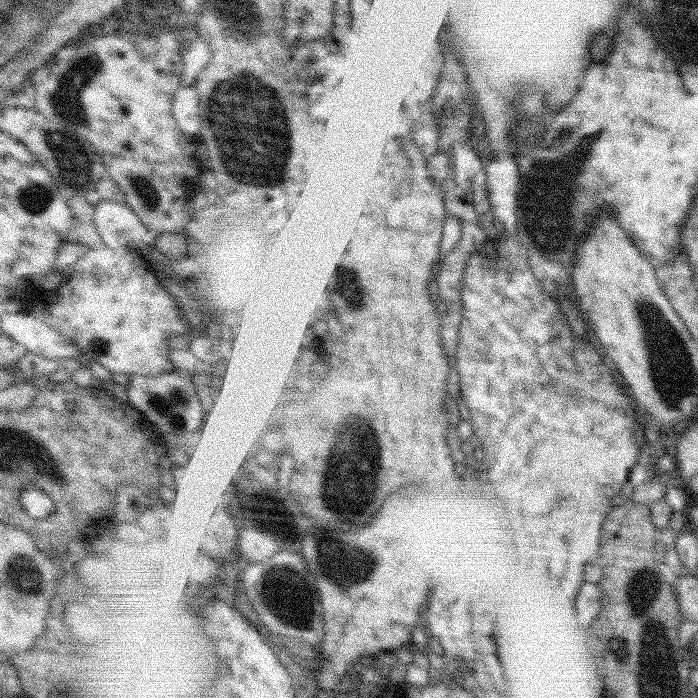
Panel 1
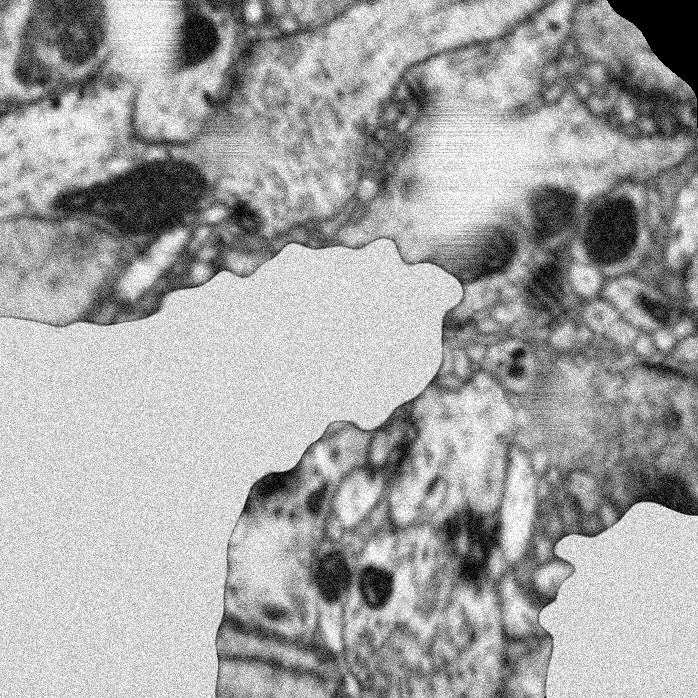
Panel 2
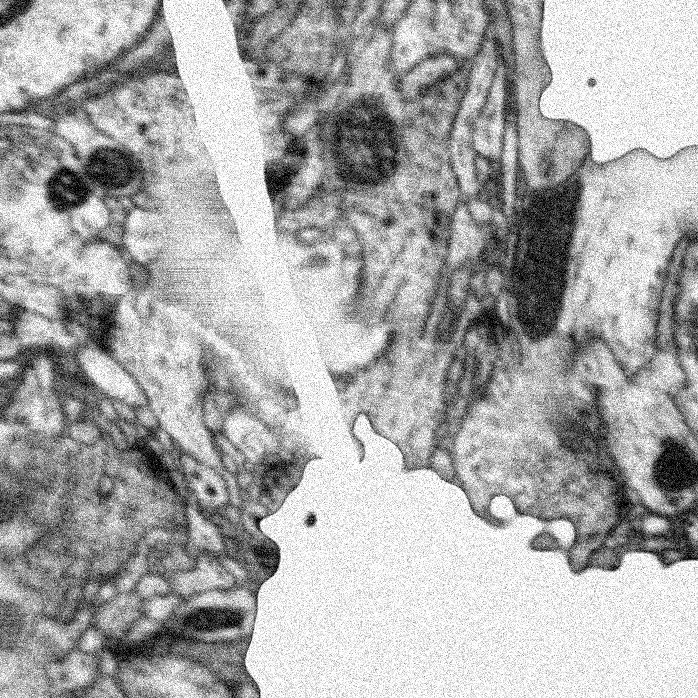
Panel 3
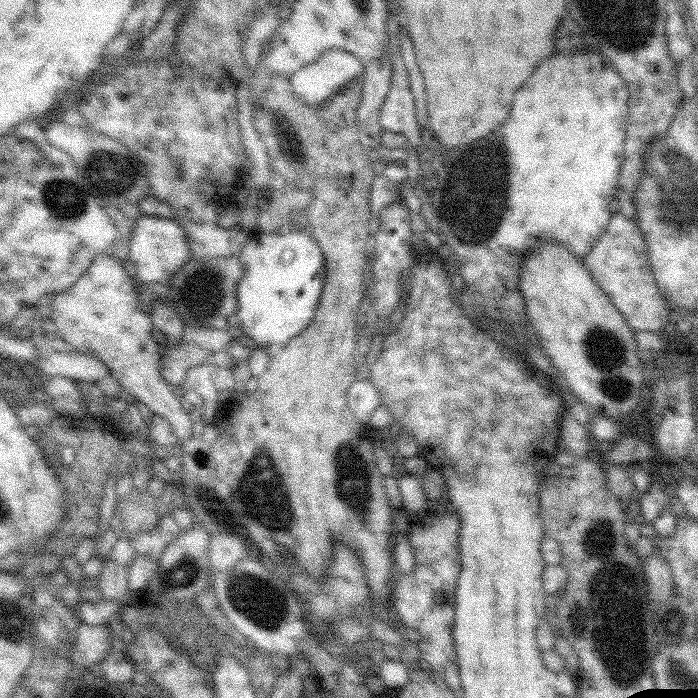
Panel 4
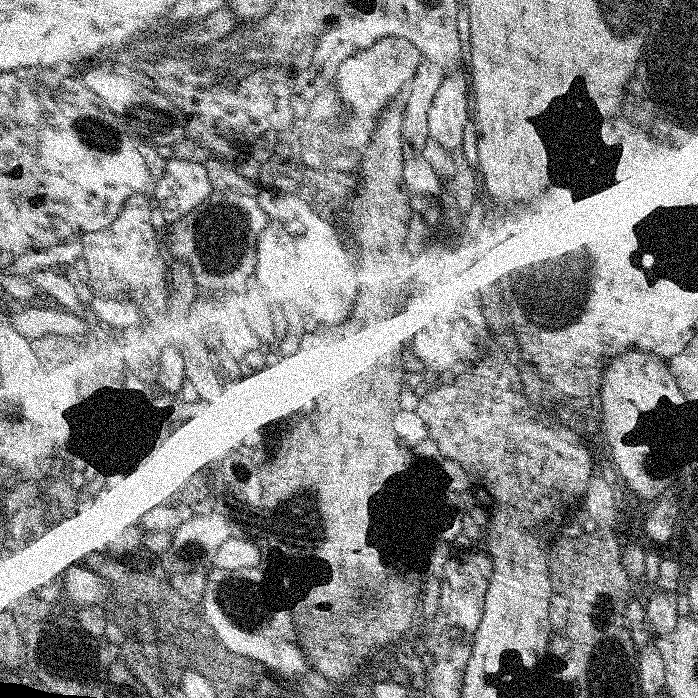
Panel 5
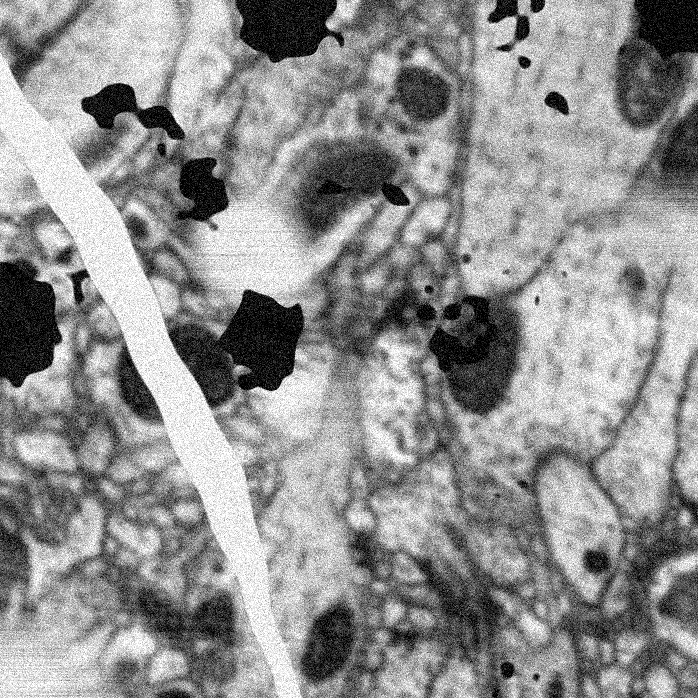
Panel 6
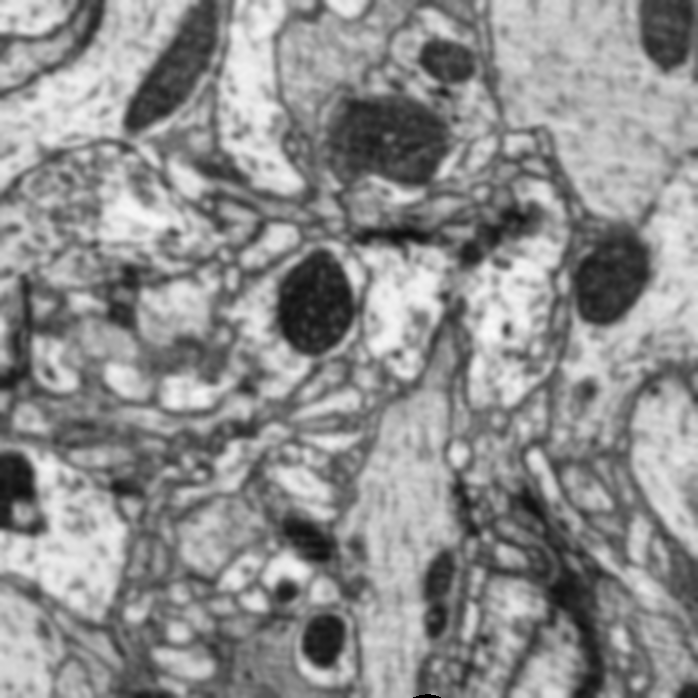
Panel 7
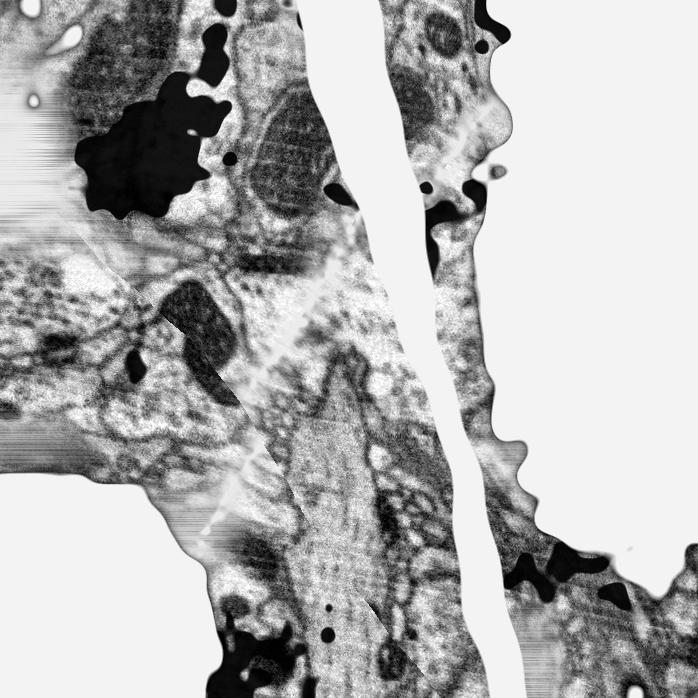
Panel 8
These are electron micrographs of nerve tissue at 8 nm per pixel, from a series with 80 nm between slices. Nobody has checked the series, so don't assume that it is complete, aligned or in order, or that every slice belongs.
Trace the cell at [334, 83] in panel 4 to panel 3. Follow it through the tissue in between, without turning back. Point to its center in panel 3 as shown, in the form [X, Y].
[414, 83]

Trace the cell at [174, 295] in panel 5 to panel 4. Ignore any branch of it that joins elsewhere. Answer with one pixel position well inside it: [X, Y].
[165, 319]

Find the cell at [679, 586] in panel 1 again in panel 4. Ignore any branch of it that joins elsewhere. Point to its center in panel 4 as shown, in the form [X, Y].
[661, 577]

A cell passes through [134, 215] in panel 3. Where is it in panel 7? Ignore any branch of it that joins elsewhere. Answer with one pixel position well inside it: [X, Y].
[281, 238]

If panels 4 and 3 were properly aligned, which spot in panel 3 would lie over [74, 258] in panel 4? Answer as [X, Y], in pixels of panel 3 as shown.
[73, 237]

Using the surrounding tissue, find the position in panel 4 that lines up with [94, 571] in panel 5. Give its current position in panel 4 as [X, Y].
[106, 621]

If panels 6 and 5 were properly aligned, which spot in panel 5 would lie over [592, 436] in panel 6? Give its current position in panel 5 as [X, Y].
[667, 348]

